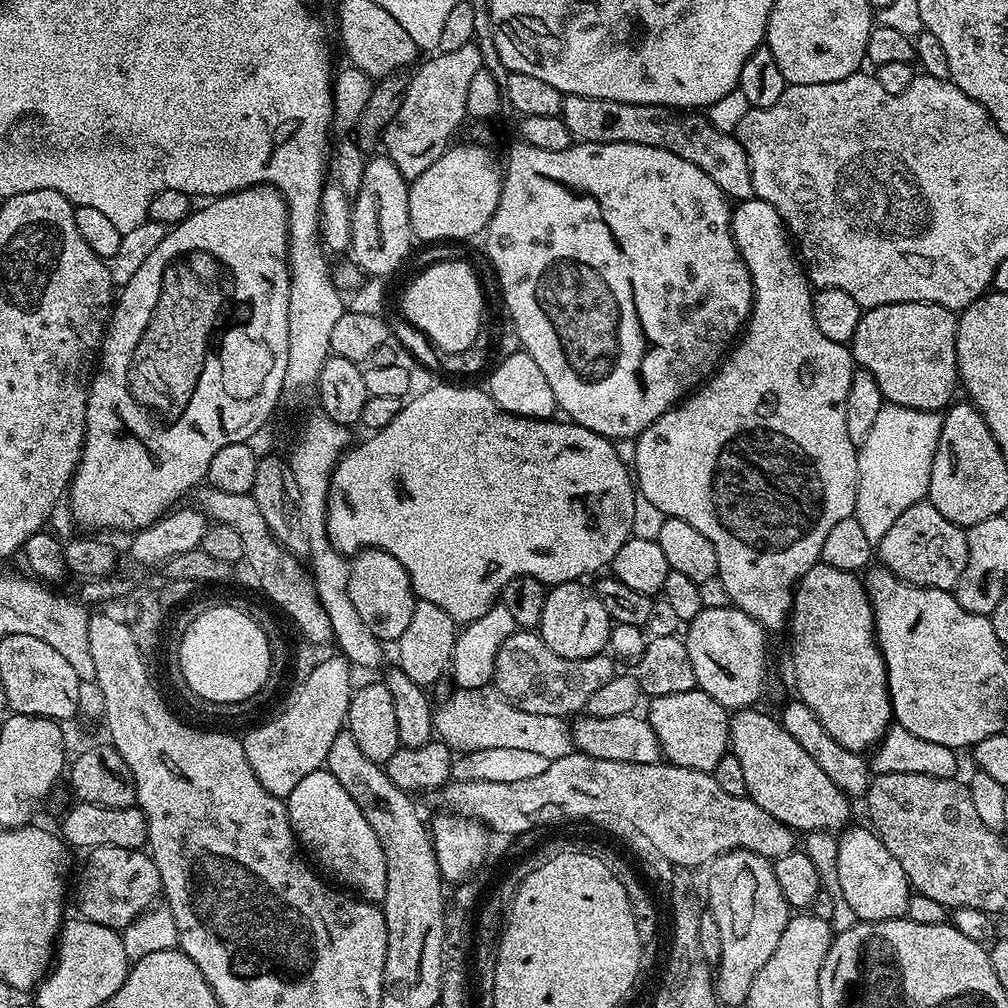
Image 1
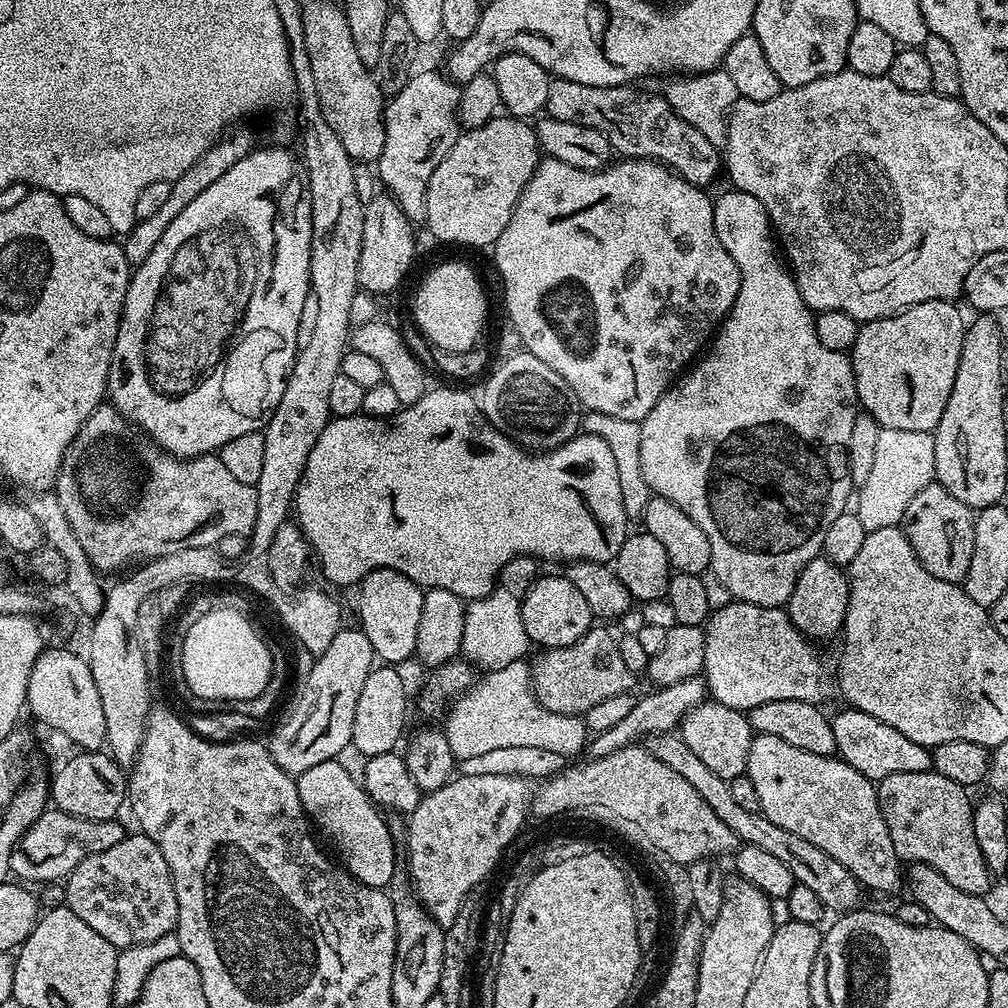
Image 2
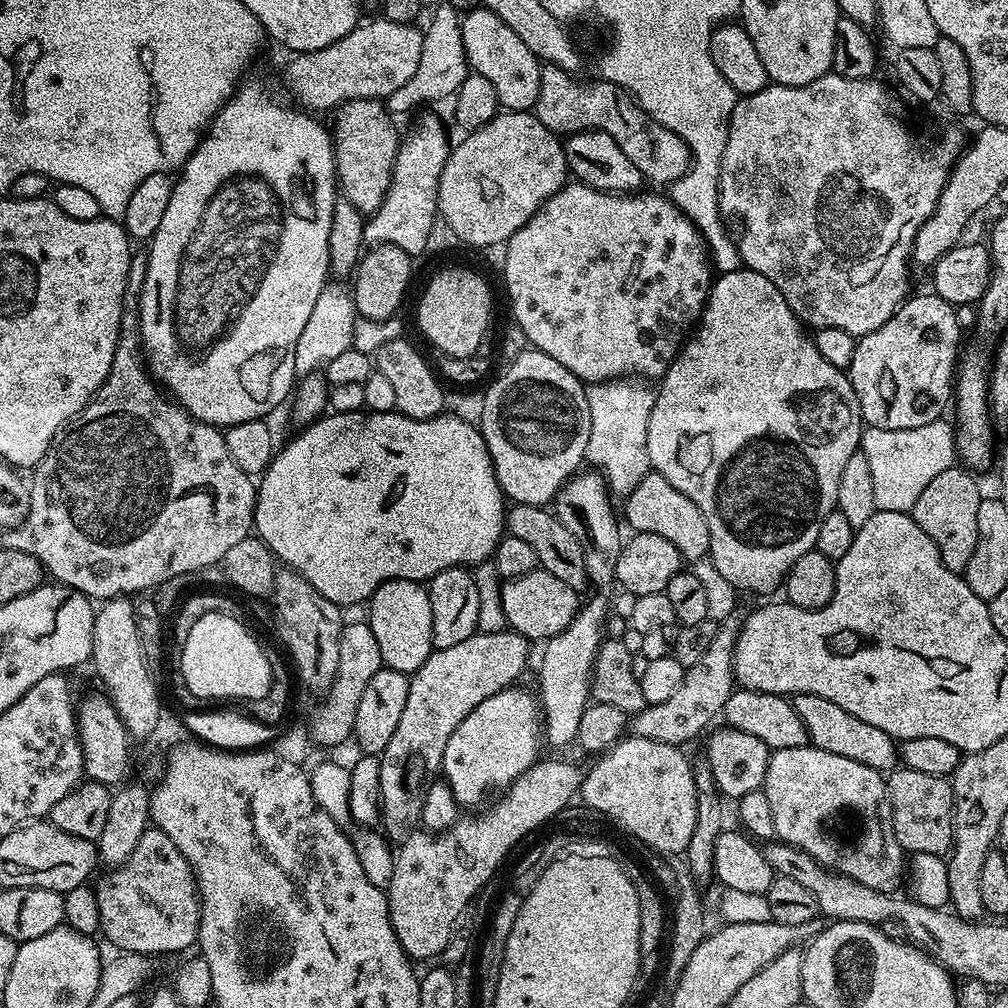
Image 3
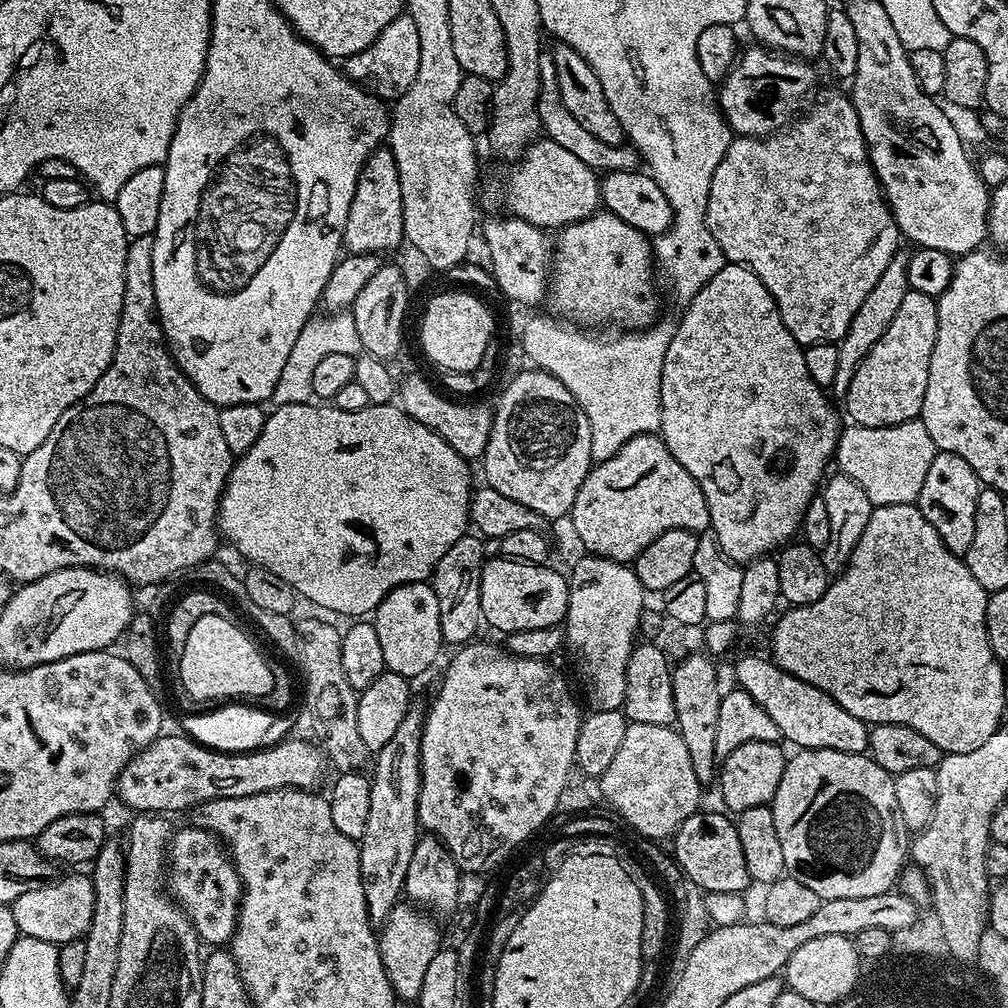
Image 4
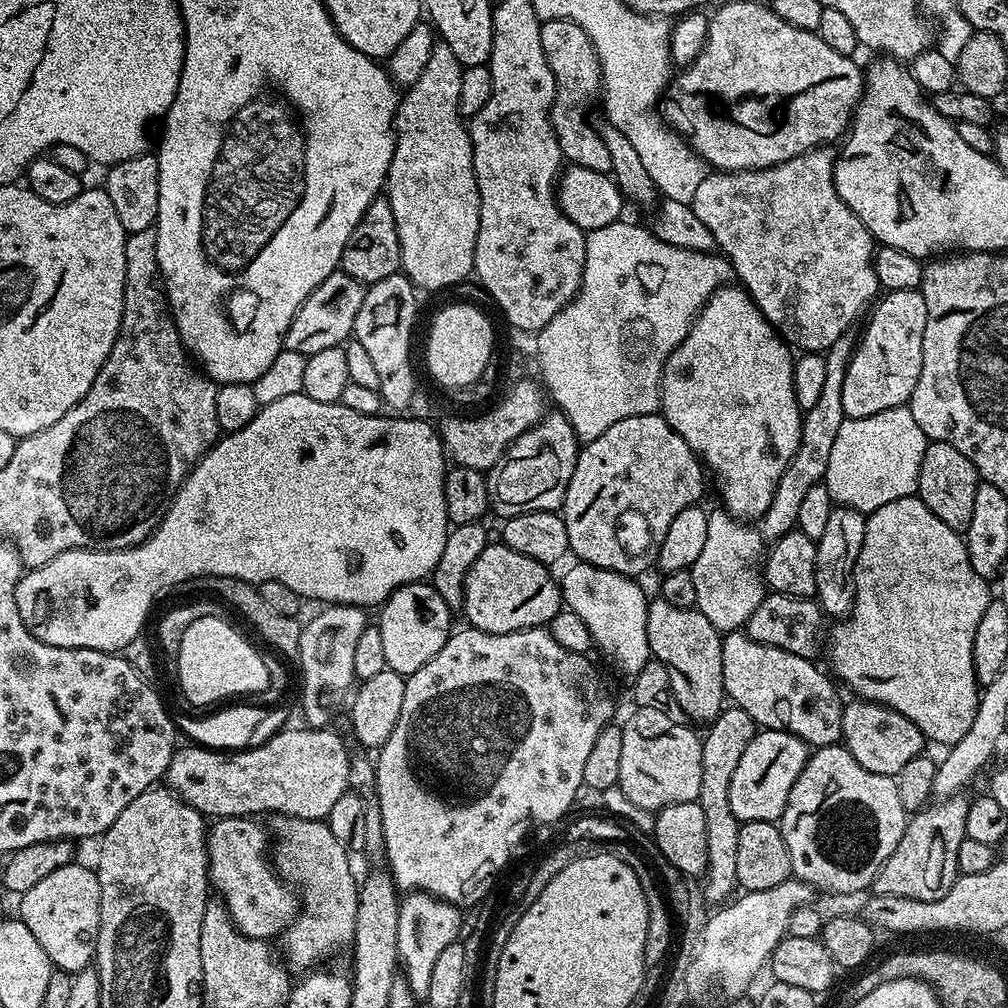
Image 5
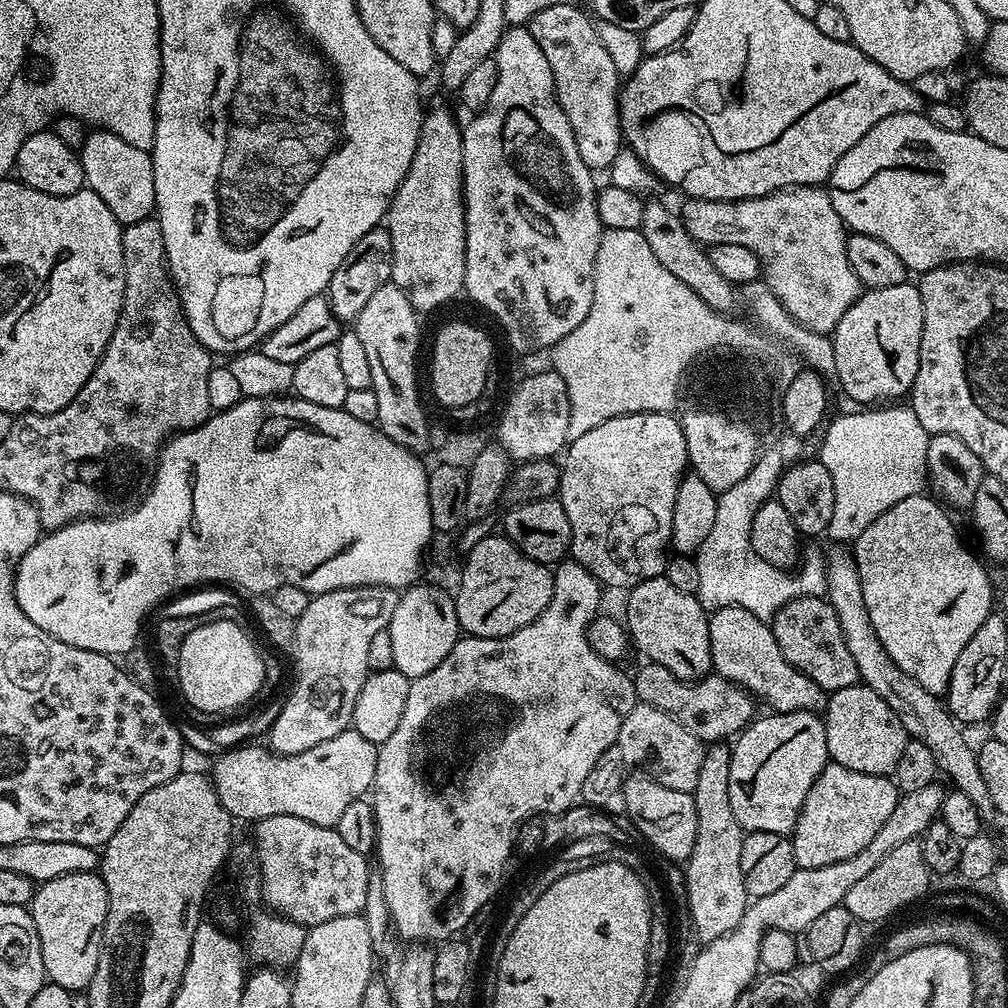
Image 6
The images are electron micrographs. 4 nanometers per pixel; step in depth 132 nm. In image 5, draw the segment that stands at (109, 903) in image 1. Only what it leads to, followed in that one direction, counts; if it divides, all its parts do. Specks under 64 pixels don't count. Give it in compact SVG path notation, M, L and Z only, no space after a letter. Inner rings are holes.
M221 816L213 819L206 828L208 841L208 878L213 889L220 891L219 899L222 901L236 929L255 940L271 941L272 936L279 937L296 921L302 907L297 893L280 879L270 859L270 836L255 819L246 816Z

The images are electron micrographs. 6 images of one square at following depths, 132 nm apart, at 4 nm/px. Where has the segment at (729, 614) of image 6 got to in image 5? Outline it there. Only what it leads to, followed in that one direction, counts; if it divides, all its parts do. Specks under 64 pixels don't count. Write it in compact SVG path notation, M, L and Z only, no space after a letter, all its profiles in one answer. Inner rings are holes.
M740 630L729 632L722 639L722 678L727 699L735 707L746 710L746 714L750 714L752 721L761 729L773 728L779 732L789 732L802 738L813 749L818 749L841 743L845 701L840 700L841 689L834 683L833 677L827 671L819 672L812 664L815 663L807 656L759 644Z

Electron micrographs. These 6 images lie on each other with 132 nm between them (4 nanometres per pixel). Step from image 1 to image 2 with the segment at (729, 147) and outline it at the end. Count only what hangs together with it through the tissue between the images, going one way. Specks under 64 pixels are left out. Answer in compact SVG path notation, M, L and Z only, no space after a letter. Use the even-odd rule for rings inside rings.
M556 78L548 86L546 112L558 122L578 122L578 126L602 130L621 157L658 160L691 184L708 186L719 172L721 175L721 149L682 119L663 95L643 92L640 86L582 86L582 82Z

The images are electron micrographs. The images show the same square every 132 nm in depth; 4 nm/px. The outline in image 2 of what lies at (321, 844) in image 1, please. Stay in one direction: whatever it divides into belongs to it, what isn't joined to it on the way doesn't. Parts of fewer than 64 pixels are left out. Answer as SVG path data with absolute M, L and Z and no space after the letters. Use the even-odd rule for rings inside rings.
M339 759L318 762L318 766L310 766L310 770L299 773L295 777L298 798L302 798L304 813L318 829L319 835L321 837L324 835L336 847L335 855L338 857L339 863L348 869L348 873L366 886L387 889L393 883L391 880L396 876L396 844L388 832L368 832L370 801L364 792L363 783L357 777L355 780L340 763Z

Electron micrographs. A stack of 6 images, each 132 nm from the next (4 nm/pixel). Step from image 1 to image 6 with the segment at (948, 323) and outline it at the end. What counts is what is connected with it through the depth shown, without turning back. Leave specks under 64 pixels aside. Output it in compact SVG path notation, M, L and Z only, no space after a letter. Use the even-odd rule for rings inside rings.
M905 282L898 286L886 286L885 288L870 288L861 291L860 296L854 302L854 306L850 306L850 310L846 310L846 314L842 314L842 322L838 322L836 331L831 333L832 345L834 346L834 362L836 363L835 379L840 380L840 388L852 400L857 400L857 405L872 406L877 402L892 402L895 396L907 397L912 391L912 383L918 374L918 366L920 365L920 347L922 346L922 294L919 287L915 283Z

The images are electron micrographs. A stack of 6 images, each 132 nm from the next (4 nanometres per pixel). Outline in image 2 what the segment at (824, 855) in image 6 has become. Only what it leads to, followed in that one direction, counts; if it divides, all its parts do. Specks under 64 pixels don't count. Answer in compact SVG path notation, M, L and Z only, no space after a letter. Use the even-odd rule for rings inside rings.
M757 732L750 742L746 775L750 782L754 782L754 794L758 794L760 811L766 818L770 818L770 822L782 826L782 830L790 830L790 834L799 834L806 838L806 842L818 846L818 850L826 850L826 854L840 862L865 889L892 892L896 887L901 887L902 862L894 850L894 842L890 842L890 830L886 830L886 822L878 806L876 784L858 774L854 766L836 756L810 754L810 750L798 750L798 746L790 746L790 742L774 738L774 734Z

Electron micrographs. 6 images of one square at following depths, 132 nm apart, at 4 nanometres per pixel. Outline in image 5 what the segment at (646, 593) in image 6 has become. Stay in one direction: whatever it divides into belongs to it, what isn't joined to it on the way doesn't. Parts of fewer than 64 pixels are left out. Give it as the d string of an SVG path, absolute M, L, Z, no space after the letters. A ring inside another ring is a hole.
M656 598L648 605L646 634L653 657L666 666L674 703L682 706L689 721L697 720L692 722L700 726L711 724L726 707L722 678L722 633L710 626L706 614L694 606L672 606L670 602Z

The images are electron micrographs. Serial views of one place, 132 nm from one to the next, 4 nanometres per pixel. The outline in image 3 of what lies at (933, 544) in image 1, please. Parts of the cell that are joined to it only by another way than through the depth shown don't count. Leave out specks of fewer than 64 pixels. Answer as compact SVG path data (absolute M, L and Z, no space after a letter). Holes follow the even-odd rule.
M953 466L942 470L938 478L933 478L922 490L918 502L914 502L911 516L938 546L942 562L950 570L963 573L964 567L974 558L974 546L978 546L978 506L982 499L980 488L971 471L963 466Z

